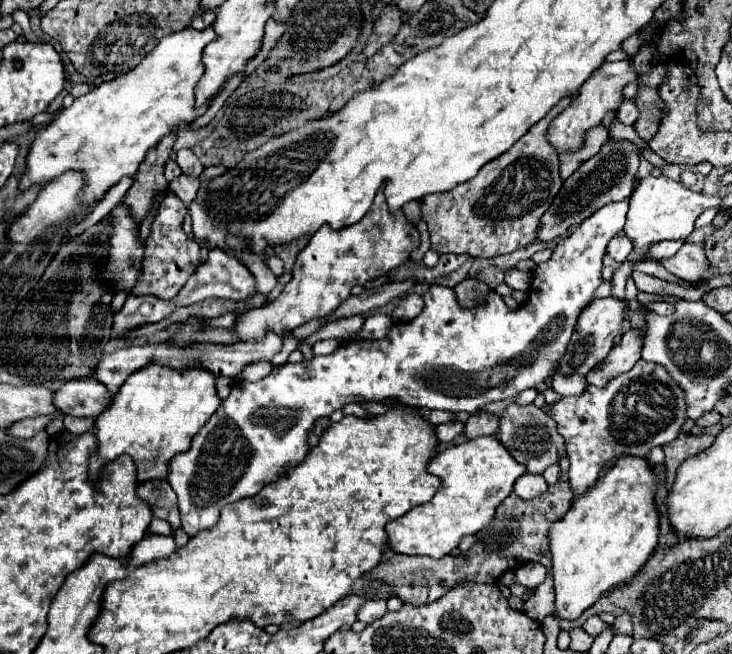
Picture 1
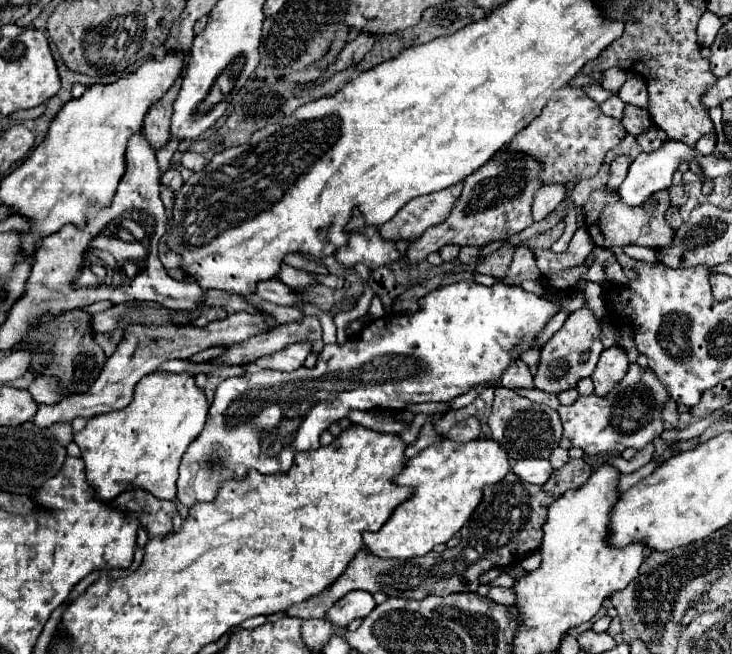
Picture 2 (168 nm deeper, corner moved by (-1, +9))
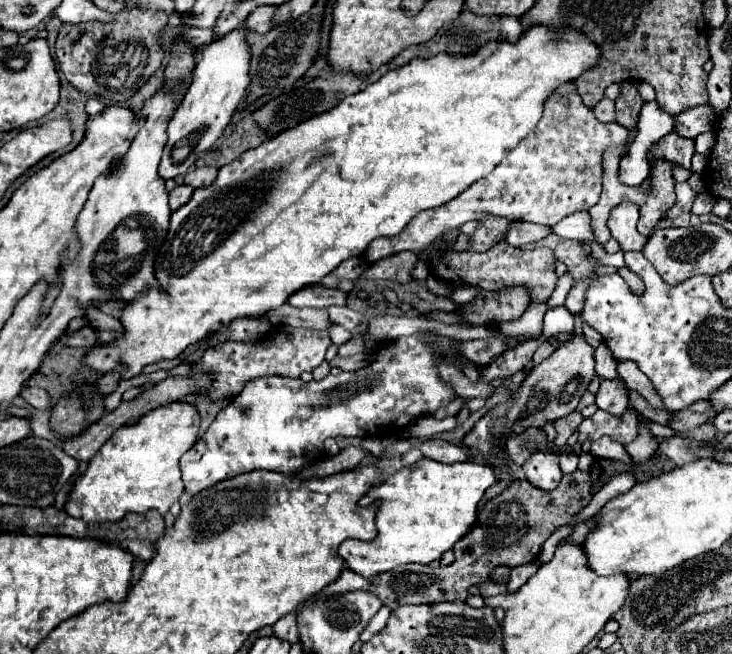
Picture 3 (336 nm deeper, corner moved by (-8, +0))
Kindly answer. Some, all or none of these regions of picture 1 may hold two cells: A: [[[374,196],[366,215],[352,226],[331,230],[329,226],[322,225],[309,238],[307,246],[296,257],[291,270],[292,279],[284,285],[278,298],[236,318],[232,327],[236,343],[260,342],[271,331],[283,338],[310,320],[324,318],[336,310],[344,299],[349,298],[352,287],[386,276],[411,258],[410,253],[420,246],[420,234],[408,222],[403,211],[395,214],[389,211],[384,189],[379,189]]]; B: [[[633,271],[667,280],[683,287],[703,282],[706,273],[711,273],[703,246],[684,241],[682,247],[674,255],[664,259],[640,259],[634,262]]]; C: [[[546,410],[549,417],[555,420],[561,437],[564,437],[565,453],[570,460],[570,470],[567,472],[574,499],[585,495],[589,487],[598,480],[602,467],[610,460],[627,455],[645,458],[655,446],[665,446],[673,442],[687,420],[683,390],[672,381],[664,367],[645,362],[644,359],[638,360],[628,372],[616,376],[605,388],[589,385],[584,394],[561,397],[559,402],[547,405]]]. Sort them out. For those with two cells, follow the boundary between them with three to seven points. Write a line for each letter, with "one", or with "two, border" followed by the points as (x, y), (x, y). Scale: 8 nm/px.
A: one
B: two, border (657, 261), (669, 272), (689, 284)
C: one

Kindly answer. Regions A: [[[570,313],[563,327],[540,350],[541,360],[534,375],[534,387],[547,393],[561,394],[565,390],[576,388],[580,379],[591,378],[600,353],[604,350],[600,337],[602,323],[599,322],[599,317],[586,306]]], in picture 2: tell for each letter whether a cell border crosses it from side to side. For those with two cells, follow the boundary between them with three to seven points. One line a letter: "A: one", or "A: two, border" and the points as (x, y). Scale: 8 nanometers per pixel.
A: one

